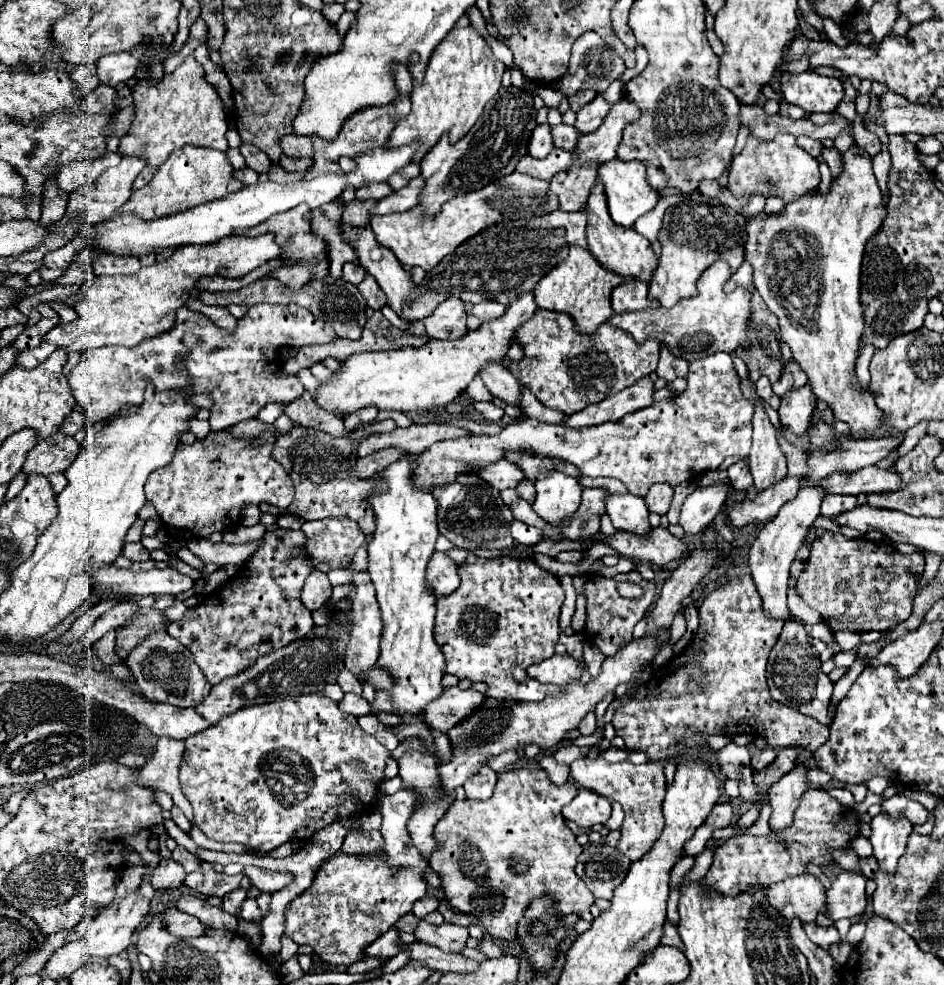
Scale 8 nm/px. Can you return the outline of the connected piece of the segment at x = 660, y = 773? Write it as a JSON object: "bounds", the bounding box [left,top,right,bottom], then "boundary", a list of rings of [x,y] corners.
{"bounds":[570,758,666,862],"boundary":[[[580,758],[576,762],[570,764],[572,768],[572,778],[612,800],[618,802],[624,810],[624,824],[622,824],[622,838],[618,842],[618,850],[628,856],[632,862],[640,860],[642,856],[646,856],[646,852],[650,852],[650,848],[654,846],[654,842],[658,840],[658,836],[662,834],[664,828],[664,820],[662,820],[662,800],[664,800],[664,792],[666,792],[666,778],[664,778],[664,768],[662,764],[642,764],[642,766],[634,766],[630,762],[618,762],[618,764],[610,764],[602,758],[598,760],[588,760],[588,758]]]}

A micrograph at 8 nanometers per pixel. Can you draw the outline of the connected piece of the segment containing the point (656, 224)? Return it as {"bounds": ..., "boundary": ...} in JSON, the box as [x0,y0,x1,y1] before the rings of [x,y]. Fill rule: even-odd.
{"bounds":[634,194,682,242],"boundary":[[[675,194],[662,197],[663,200],[660,200],[652,211],[638,218],[634,224],[634,229],[651,242],[657,240],[666,209],[676,206],[682,200],[682,196],[682,194]]]}

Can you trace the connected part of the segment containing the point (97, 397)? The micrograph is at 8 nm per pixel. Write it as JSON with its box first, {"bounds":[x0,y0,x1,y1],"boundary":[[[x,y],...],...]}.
{"bounds":[68,304,336,432],"boundary":[[[256,304],[238,322],[234,334],[218,328],[204,314],[180,308],[180,320],[176,320],[174,328],[162,336],[142,340],[142,344],[134,348],[120,346],[84,352],[78,366],[72,370],[68,384],[74,400],[94,422],[112,418],[126,404],[142,404],[148,382],[156,386],[156,392],[170,388],[190,388],[196,394],[210,392],[214,398],[210,428],[222,432],[242,420],[256,418],[268,402],[290,404],[304,394],[298,376],[290,376],[282,370],[278,358],[280,346],[326,344],[334,338],[336,334],[330,324],[314,318],[298,304]]]}

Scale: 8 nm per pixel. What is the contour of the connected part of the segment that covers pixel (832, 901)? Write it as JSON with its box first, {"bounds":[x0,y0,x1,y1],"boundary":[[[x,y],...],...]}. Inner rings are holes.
{"bounds":[826,870,866,920],"boundary":[[[842,870],[838,878],[832,882],[832,888],[828,894],[828,906],[830,912],[826,912],[826,918],[840,920],[840,918],[854,918],[860,916],[866,908],[866,892],[864,892],[866,878]]]}

